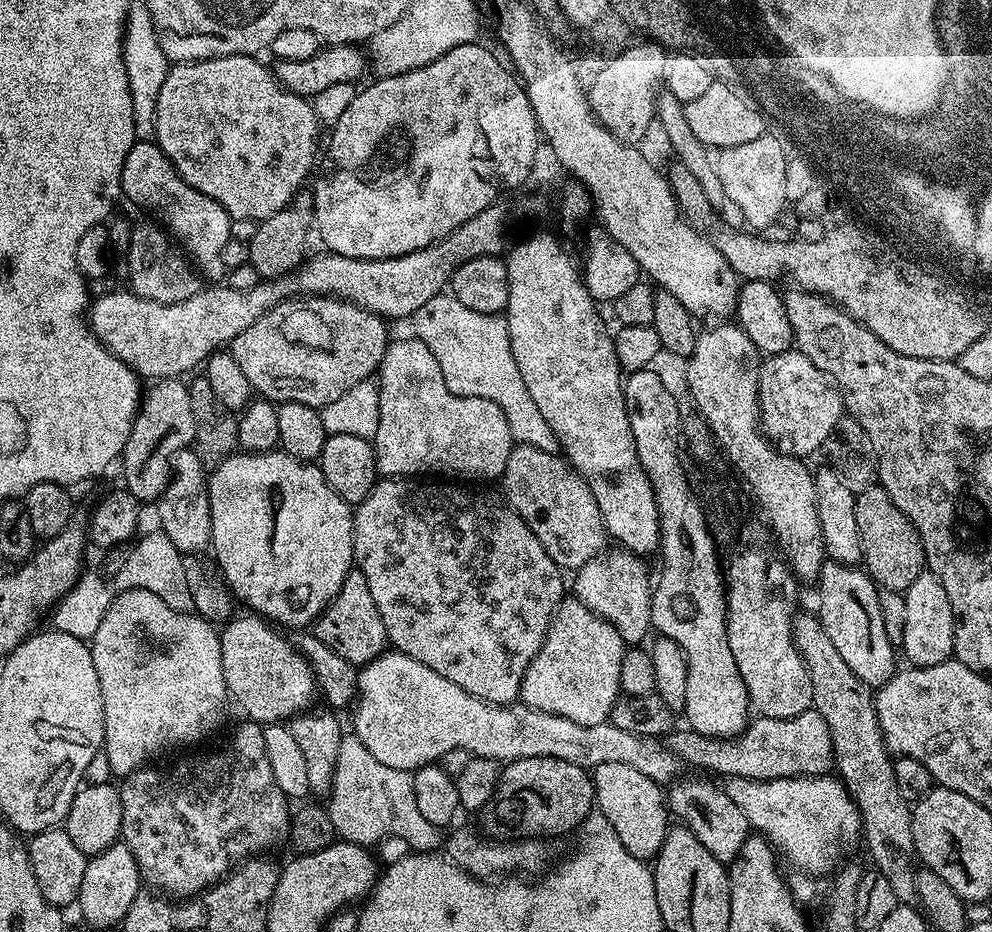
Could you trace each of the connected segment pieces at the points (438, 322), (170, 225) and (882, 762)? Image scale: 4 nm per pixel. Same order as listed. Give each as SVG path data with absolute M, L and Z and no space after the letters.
M441 294L430 298L426 306L418 306L418 310L410 317L410 324L415 339L426 342L430 346L430 354L438 361L442 370L442 378L446 378L446 386L459 396L470 398L486 398L494 402L506 414L506 422L510 422L510 434L516 444L529 444L538 450L560 452L560 442L554 430L550 430L550 422L542 418L534 398L530 398L530 390L526 390L526 382L522 382L522 374L518 374L518 366L514 362L514 350L508 333L508 321L503 315L478 314L478 310L470 310L470 306L462 306L458 298L451 294Z
M140 140L133 144L122 166L120 191L125 197L129 196L138 207L145 208L152 216L157 216L152 218L171 233L175 243L183 249L201 277L208 279L209 276L212 279L209 281L212 282L225 279L222 249L225 248L226 242L232 239L230 226L233 219L226 209L214 202L214 198L206 198L206 194L194 190L194 186L190 186L177 174L159 144L152 140Z
M793 615L792 641L810 674L812 708L822 714L830 730L835 771L844 781L860 812L860 830L872 856L873 867L889 879L897 903L915 905L919 899L917 887L914 886L917 871L912 809L909 801L904 800L898 791L898 781L892 769L893 757L884 744L882 730L878 726L873 689L860 681L850 666L846 666L834 642L830 642L830 634L826 634L815 615Z

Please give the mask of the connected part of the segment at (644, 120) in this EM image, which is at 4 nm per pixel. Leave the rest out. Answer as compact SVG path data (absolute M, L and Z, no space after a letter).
M655 42L629 43L615 54L596 72L592 85L587 85L588 105L606 130L610 130L623 142L639 145L640 139L654 128L657 119L657 95L664 83L664 67L668 61L665 49Z

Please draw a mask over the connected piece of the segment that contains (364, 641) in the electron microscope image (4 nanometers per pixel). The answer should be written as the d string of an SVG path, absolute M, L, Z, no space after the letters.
M353 567L346 574L338 594L324 609L324 613L314 622L314 631L334 654L346 658L353 666L369 664L378 658L389 647L386 626L382 626L382 614L378 614L378 606L370 594L370 586L366 583L366 574Z

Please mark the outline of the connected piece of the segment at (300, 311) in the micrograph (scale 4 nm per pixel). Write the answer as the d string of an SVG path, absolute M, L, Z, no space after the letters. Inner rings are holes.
M305 295L303 298L283 300L269 312L264 312L254 326L242 330L242 334L232 340L230 351L234 362L242 366L253 393L277 405L302 402L319 410L335 402L341 394L346 394L354 382L369 379L379 369L390 343L387 326L385 317L375 316L373 312L367 312L348 300L338 300L334 296Z

